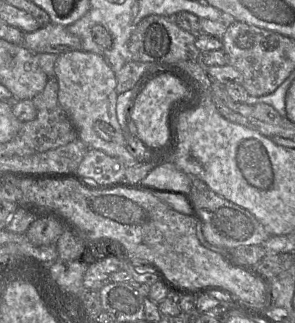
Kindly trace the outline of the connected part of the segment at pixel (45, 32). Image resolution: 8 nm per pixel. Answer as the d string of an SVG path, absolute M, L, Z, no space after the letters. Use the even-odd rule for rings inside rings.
M50 23L37 31L24 33L23 47L34 54L62 54L82 50L81 40L67 27Z

